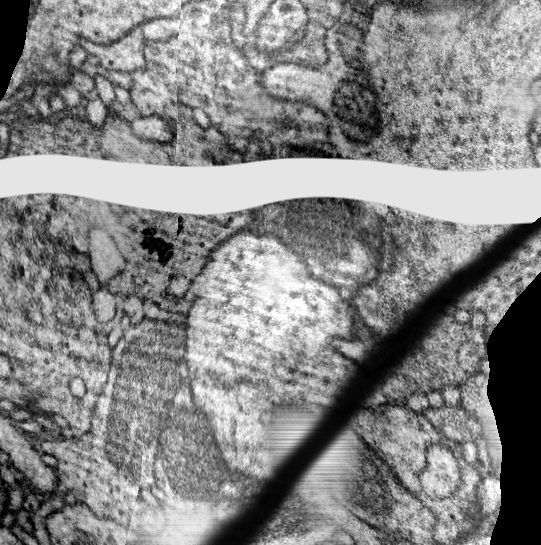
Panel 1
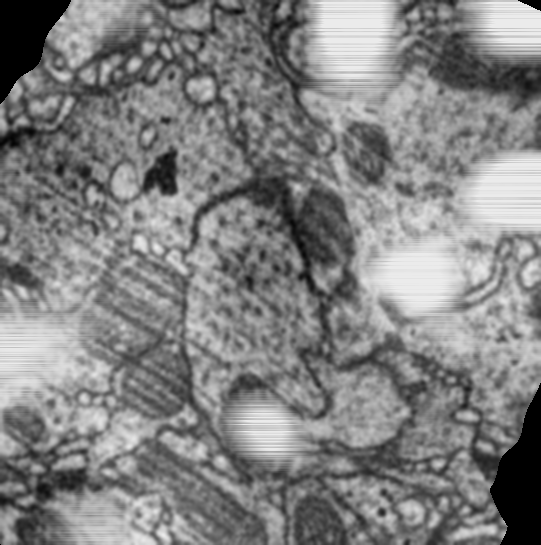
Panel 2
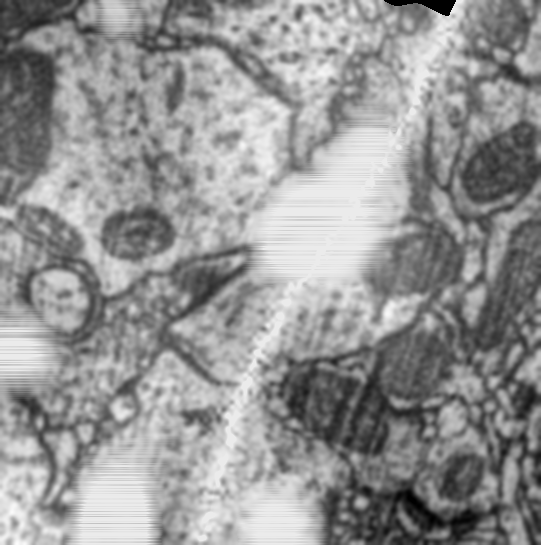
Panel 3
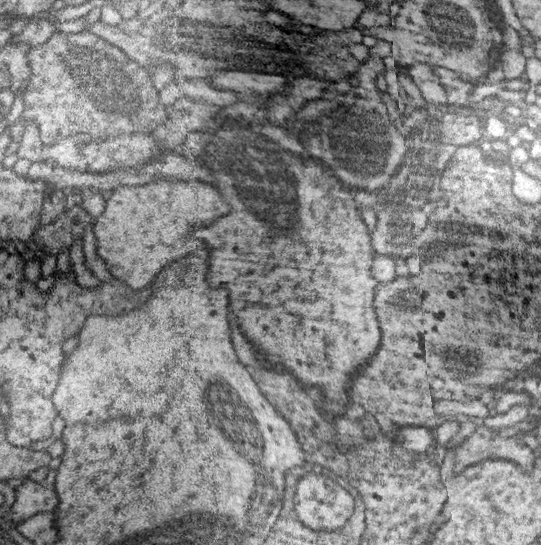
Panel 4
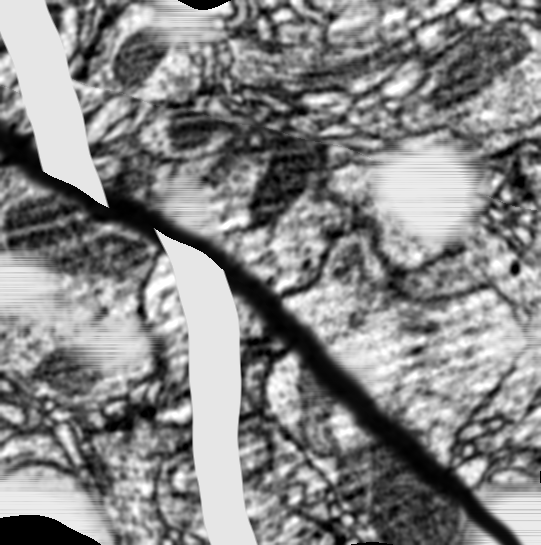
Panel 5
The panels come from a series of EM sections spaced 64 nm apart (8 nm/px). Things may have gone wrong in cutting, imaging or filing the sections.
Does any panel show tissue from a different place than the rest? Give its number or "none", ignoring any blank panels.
none

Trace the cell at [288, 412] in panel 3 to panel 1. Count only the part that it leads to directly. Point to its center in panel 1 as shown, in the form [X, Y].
[132, 305]

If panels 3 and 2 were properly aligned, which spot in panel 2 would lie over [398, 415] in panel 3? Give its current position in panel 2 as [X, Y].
[111, 365]

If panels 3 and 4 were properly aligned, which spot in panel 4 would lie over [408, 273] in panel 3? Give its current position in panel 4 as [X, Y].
[266, 169]

